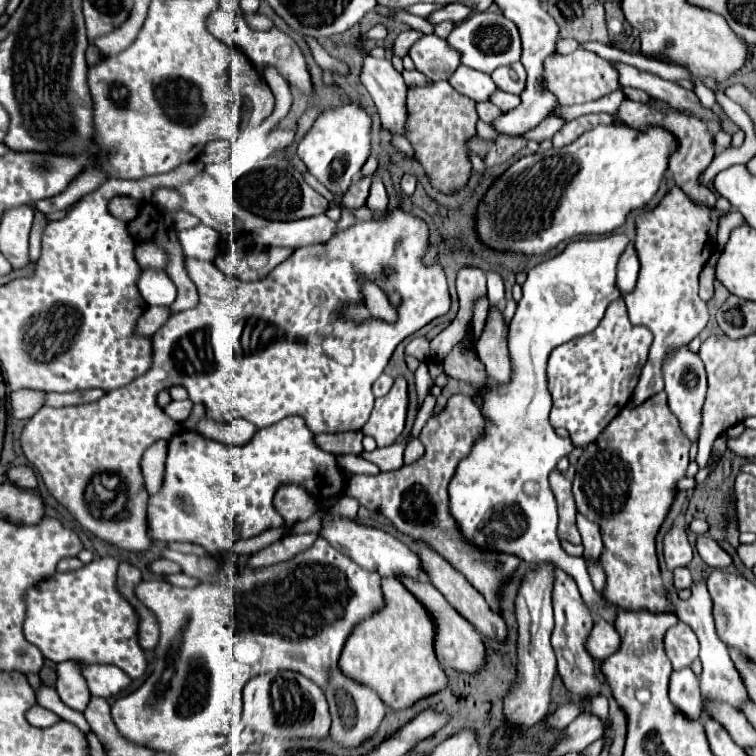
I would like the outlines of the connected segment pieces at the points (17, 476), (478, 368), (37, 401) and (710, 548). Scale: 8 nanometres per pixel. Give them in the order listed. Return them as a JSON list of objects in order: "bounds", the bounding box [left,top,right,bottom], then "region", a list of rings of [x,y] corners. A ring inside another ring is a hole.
[{"bounds":[6,466,36,488],"region":[[[12,466],[8,468],[6,472],[6,478],[10,484],[16,484],[18,488],[36,488],[36,476],[34,476],[34,470],[28,468],[28,466]]]},{"bounds":[442,346,488,388],"region":[[[456,346],[442,362],[444,372],[450,378],[460,378],[460,380],[468,380],[472,382],[476,388],[486,386],[488,382],[488,374],[484,370],[484,364],[480,362],[480,358],[474,352],[464,352],[460,346]]]},{"bounds":[8,390,46,420],"region":[[[18,390],[18,392],[12,392],[10,400],[8,400],[10,416],[18,418],[18,420],[32,418],[42,408],[44,396],[46,394],[36,394],[36,390]]]},{"bounds":[696,534,732,568],"region":[[[706,534],[696,538],[696,550],[698,550],[700,558],[712,568],[728,568],[732,564],[732,558],[728,556],[728,552],[724,552],[718,546],[718,542]]]}]

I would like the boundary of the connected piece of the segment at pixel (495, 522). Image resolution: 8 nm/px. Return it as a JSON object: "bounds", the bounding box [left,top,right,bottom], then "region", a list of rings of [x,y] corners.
{"bounds":[448,234,628,622],"region":[[[608,234],[594,240],[576,240],[566,246],[566,250],[546,262],[540,262],[528,272],[528,278],[522,286],[522,300],[516,308],[516,314],[508,326],[508,354],[512,362],[512,376],[506,384],[494,384],[482,402],[482,418],[484,418],[484,432],[476,438],[470,454],[458,464],[456,474],[448,486],[450,496],[450,514],[462,532],[462,536],[478,550],[492,550],[502,554],[512,554],[520,558],[522,562],[556,562],[560,570],[570,574],[578,590],[582,594],[584,604],[590,608],[590,612],[596,618],[604,618],[608,622],[614,622],[616,608],[610,604],[604,604],[600,594],[594,590],[586,562],[583,557],[568,556],[558,540],[558,512],[556,512],[556,500],[548,484],[550,472],[556,470],[556,464],[560,458],[568,456],[574,446],[570,438],[560,438],[552,424],[548,422],[548,414],[552,408],[552,396],[548,390],[548,378],[546,378],[546,362],[550,352],[564,344],[566,340],[584,336],[592,332],[608,304],[616,298],[620,298],[620,290],[616,288],[616,262],[620,254],[624,252],[624,246],[628,246],[628,238],[624,234]]]}

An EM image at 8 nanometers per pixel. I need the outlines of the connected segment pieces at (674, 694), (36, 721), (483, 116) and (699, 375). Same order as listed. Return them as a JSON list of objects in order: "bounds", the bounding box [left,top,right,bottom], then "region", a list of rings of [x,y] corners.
[{"bounds":[670,668,700,720],"region":[[[690,668],[676,670],[670,676],[670,700],[672,704],[684,712],[690,720],[700,718],[700,688],[698,688],[698,678]]]},{"bounds":[26,706,60,726],"region":[[[32,706],[32,708],[26,712],[26,720],[28,720],[32,726],[52,726],[52,724],[56,724],[60,718],[58,718],[54,712],[50,712],[50,710],[42,708],[42,706]]]},{"bounds":[476,100,500,124],"region":[[[490,100],[476,104],[476,110],[478,110],[480,120],[484,120],[484,122],[488,122],[488,124],[492,124],[492,122],[498,118],[498,114],[500,114],[500,110],[498,110]]]},{"bounds":[664,346,706,442],"region":[[[686,346],[672,352],[664,362],[664,382],[666,382],[666,394],[668,394],[668,406],[680,420],[682,432],[690,438],[690,442],[698,442],[700,428],[702,428],[702,406],[706,400],[706,372],[704,364],[700,362],[698,354],[690,352]]]}]

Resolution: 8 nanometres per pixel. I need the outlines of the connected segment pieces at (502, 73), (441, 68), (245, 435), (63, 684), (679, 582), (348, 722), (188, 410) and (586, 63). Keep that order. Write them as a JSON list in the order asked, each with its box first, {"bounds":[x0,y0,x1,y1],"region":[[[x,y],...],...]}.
[{"bounds":[492,62,526,94],"region":[[[514,62],[512,66],[500,66],[498,70],[494,70],[492,80],[504,92],[522,94],[524,82],[526,82],[526,72],[524,72],[524,66],[520,62]]]},{"bounds":[408,34,460,80],"region":[[[434,34],[422,36],[408,50],[416,70],[420,70],[430,80],[448,80],[450,74],[460,64],[460,54],[456,50],[448,50],[446,40],[436,38]]]},{"bounds":[203,415,256,446],"region":[[[206,415],[203,418],[203,435],[205,438],[224,442],[234,446],[244,444],[252,434],[256,432],[256,426],[252,426],[246,420],[230,420],[219,423],[211,420]]]},{"bounds":[56,660,90,712],"region":[[[72,660],[56,664],[56,676],[58,676],[56,690],[60,700],[78,712],[84,712],[84,708],[90,702],[90,694],[76,664]]]},{"bounds":[674,568,692,590],"region":[[[676,568],[674,570],[674,588],[682,590],[682,588],[690,588],[692,586],[692,574],[688,568]]]},{"bounds":[322,668,386,748],"region":[[[332,668],[326,686],[322,688],[324,696],[328,700],[330,706],[330,716],[332,716],[332,728],[330,728],[330,736],[346,746],[346,748],[354,748],[358,744],[362,744],[370,734],[376,732],[376,728],[380,726],[386,706],[380,700],[380,696],[366,684],[360,684],[348,676],[344,676],[340,672],[340,668]]]},{"bounds":[164,400,192,424],"region":[[[190,400],[170,402],[170,404],[164,408],[164,412],[166,412],[172,420],[176,420],[178,424],[182,424],[182,422],[186,422],[186,420],[190,418],[190,414],[192,414],[192,402],[190,402]]]},{"bounds":[544,48,622,106],"region":[[[578,48],[574,54],[552,54],[544,60],[544,86],[556,96],[558,104],[562,106],[572,106],[572,104],[584,104],[584,102],[592,102],[598,100],[618,88],[622,88],[618,84],[616,78],[616,70],[612,70],[610,62],[598,58],[596,54]]]}]

